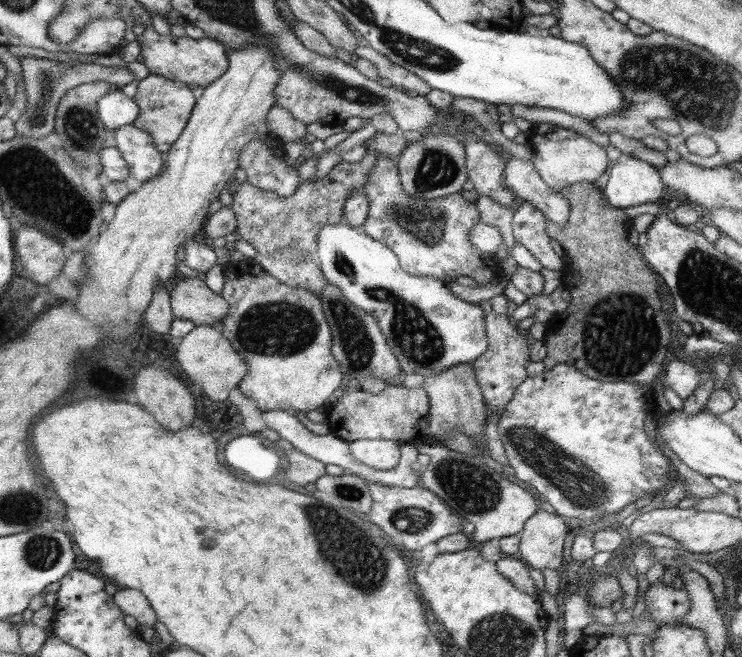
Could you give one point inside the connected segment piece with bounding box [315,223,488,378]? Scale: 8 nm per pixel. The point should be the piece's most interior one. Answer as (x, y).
(429, 329)

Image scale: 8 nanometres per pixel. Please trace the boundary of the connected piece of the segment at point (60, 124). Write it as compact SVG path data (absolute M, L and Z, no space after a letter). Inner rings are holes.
M96 81L72 87L62 96L57 107L54 134L58 137L61 147L72 163L83 171L88 168L97 169L96 176L101 177L100 149L107 138L108 130L102 125L97 112L97 103L104 94L116 87L106 81Z

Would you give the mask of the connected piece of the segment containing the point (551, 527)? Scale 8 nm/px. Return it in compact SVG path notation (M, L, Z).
M537 510L519 532L520 560L532 569L545 571L555 577L562 569L562 550L571 524L556 513Z

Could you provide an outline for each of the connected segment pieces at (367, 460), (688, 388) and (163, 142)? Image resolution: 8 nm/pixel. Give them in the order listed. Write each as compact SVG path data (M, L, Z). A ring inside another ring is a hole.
M356 440L349 443L354 458L378 470L390 470L396 467L403 445L393 440Z
M677 359L669 362L665 370L665 376L664 386L682 399L688 398L694 393L704 379L700 367L692 364L692 362Z
M150 73L146 78L138 80L137 93L133 97L133 102L137 104L139 109L138 117L133 121L133 126L151 134L156 149L165 154L182 135L196 100L186 83Z

